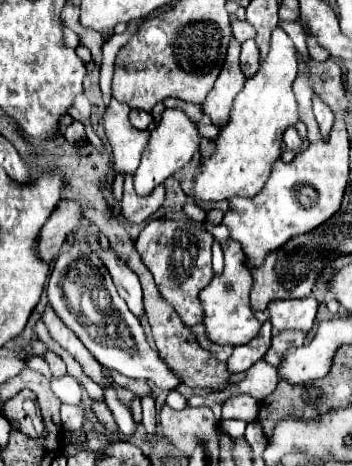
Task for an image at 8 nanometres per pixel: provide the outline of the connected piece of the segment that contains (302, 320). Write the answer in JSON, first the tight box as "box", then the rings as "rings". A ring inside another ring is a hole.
{"box":[267,297,317,331],"rings":[[[303,297],[303,299],[283,299],[273,301],[267,307],[269,321],[275,329],[299,329],[309,331],[313,327],[313,319],[317,315],[317,299],[315,297]]]}

